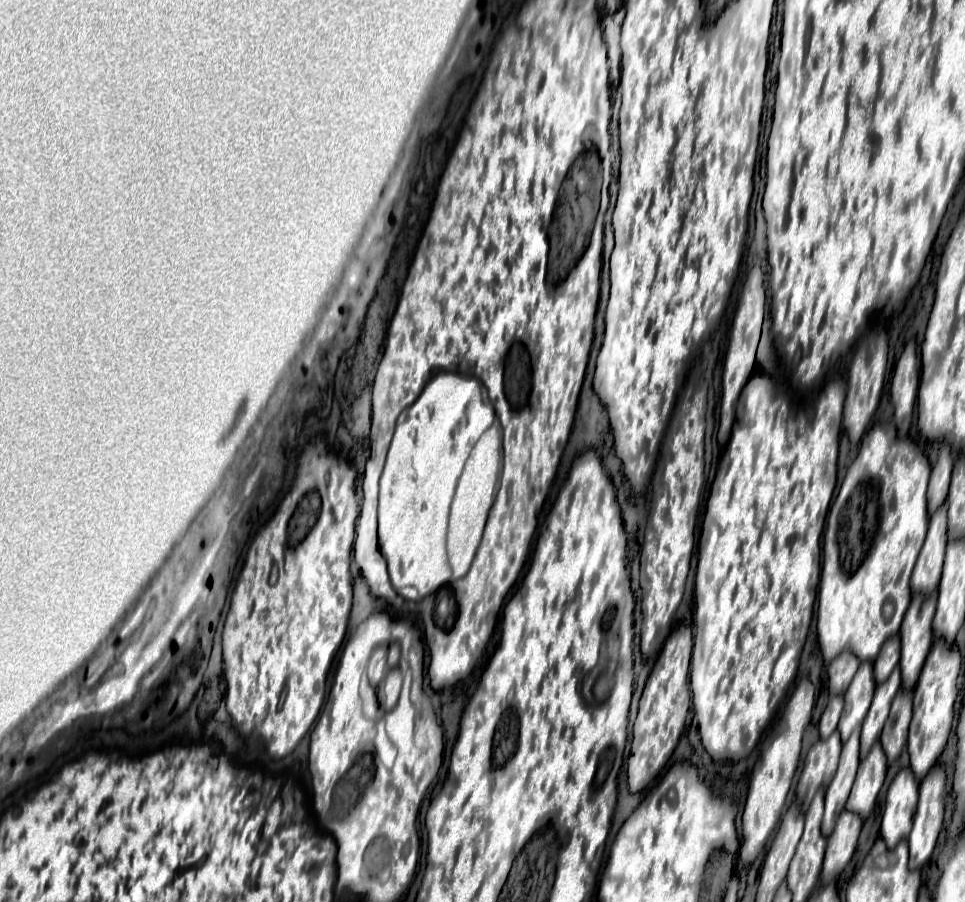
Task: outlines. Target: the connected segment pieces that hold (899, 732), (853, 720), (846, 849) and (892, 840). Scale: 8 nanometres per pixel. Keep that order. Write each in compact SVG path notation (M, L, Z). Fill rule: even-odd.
M900 688L900 692L892 702L888 724L884 724L884 732L880 736L880 744L888 762L894 762L906 744L910 716L912 716L912 692Z
M862 662L852 684L848 686L848 692L844 692L846 704L844 704L844 712L842 712L840 728L838 728L842 734L842 742L846 742L852 730L862 724L870 708L874 688L876 688L876 682L872 676L872 662Z
M840 812L836 820L836 828L832 830L832 836L828 836L828 846L826 846L826 856L822 864L822 884L828 884L838 878L838 874L844 870L844 866L850 862L854 850L856 850L856 840L862 828L860 816L852 816L852 812Z
M902 768L894 776L886 792L886 808L880 824L880 836L884 838L888 848L894 848L898 840L908 836L912 828L916 802L918 802L918 780L912 776L910 768Z

